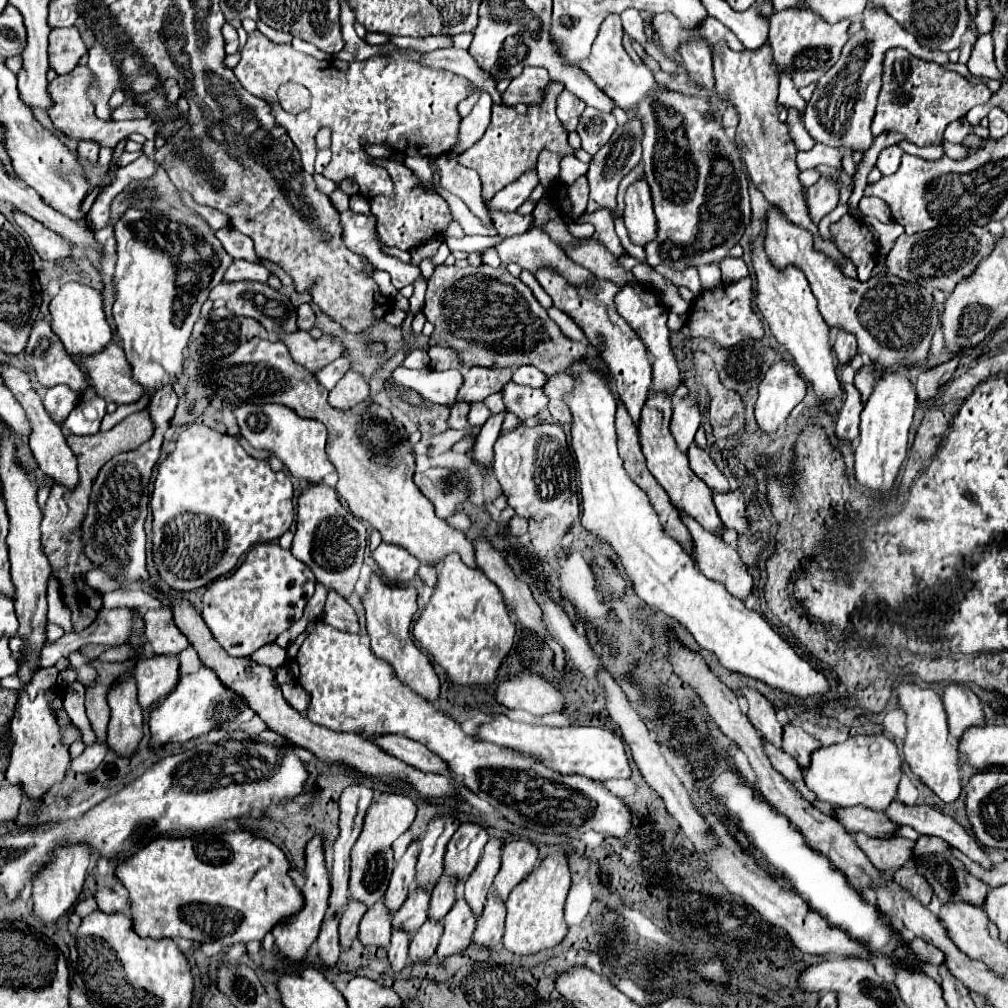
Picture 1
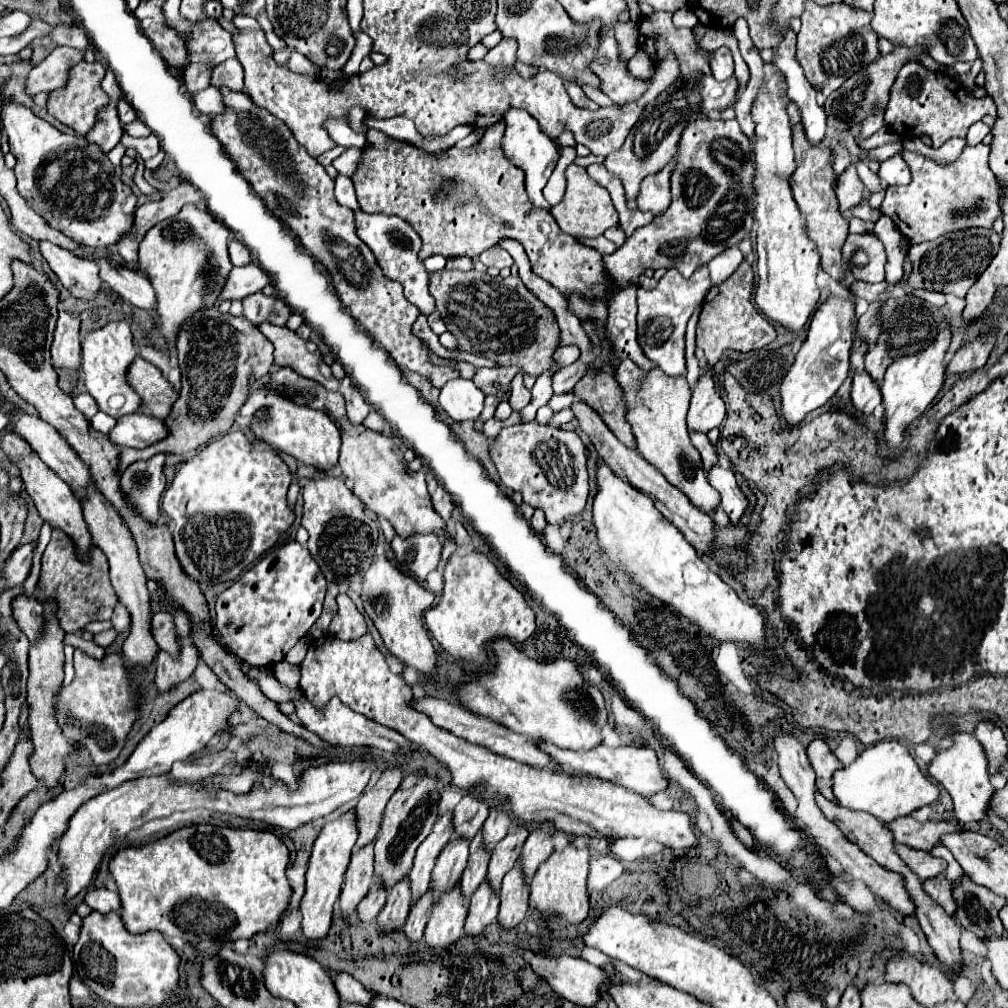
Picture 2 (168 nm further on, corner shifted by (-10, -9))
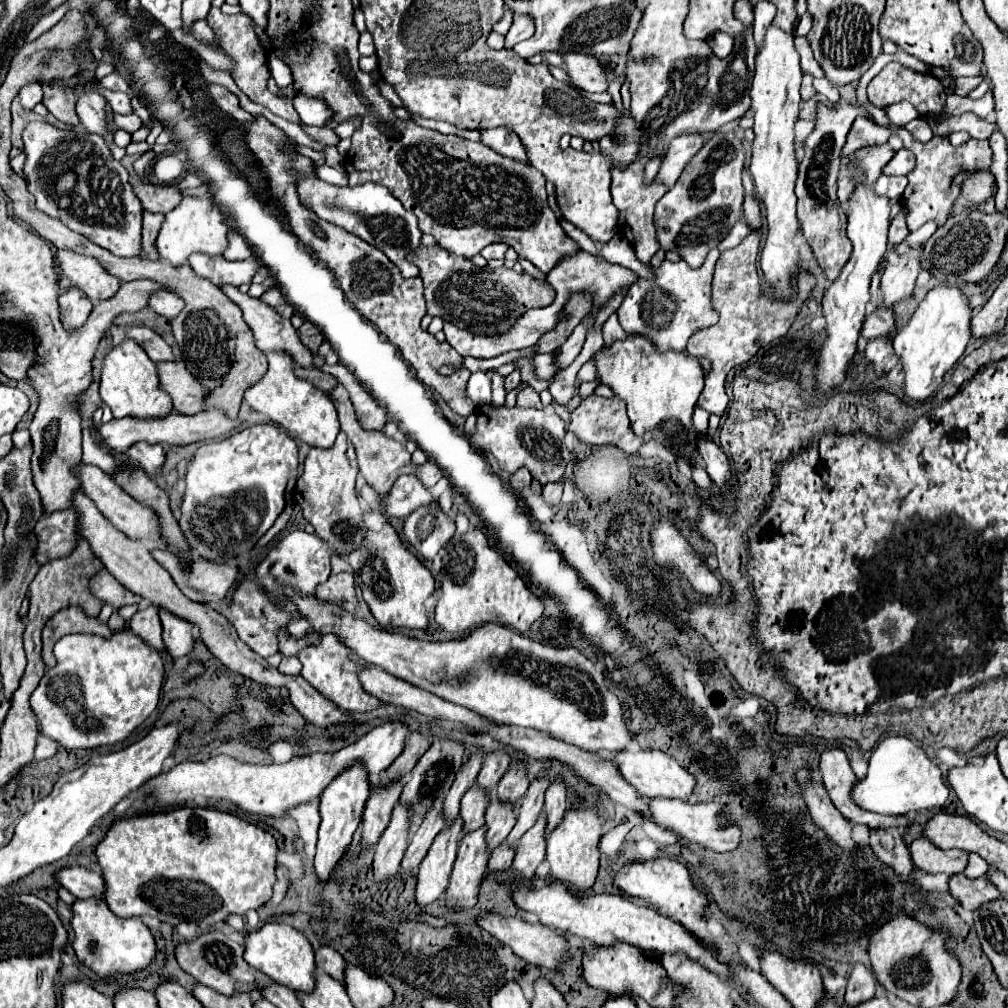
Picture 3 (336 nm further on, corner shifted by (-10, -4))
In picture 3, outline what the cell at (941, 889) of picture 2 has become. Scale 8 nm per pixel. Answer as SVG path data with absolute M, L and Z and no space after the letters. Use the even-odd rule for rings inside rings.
M955 874L949 882L949 892L965 910L977 910L983 904L1003 898L1003 894L987 876L971 880L965 874Z

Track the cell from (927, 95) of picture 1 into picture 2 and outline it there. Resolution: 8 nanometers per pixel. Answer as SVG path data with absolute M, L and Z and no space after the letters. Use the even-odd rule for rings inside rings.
M911 61L903 65L891 89L891 101L885 111L885 127L901 137L927 135L937 149L953 137L965 137L967 129L973 123L981 121L985 115L997 115L997 105L989 95L977 99L947 73L931 71L925 65Z

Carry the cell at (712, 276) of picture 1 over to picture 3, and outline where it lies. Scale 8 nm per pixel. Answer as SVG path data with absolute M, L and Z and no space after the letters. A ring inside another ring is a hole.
M741 218L733 228L731 228L731 232L723 238L723 242L719 242L719 250L727 250L727 248L735 248L747 234L751 232L751 228L749 228L749 224Z

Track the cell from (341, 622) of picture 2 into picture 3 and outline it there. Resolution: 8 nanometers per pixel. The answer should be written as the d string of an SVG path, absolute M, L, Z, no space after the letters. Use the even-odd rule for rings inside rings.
M341 572L331 574L327 584L317 586L319 600L331 600L333 604L343 604L347 612L357 612L357 596L353 588L353 574Z

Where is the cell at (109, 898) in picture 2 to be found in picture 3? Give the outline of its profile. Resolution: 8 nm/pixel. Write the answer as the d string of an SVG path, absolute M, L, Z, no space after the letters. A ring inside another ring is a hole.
M65 866L55 872L55 880L59 886L67 888L75 898L91 898L91 896L103 896L105 882L101 874L87 870L83 866Z

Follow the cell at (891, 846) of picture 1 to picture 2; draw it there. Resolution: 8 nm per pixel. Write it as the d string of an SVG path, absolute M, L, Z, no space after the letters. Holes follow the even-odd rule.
M895 845L895 853L907 863L907 867L919 877L919 879L929 879L935 877L937 873L945 871L947 863L945 859L935 859L927 851L917 851L907 845Z

